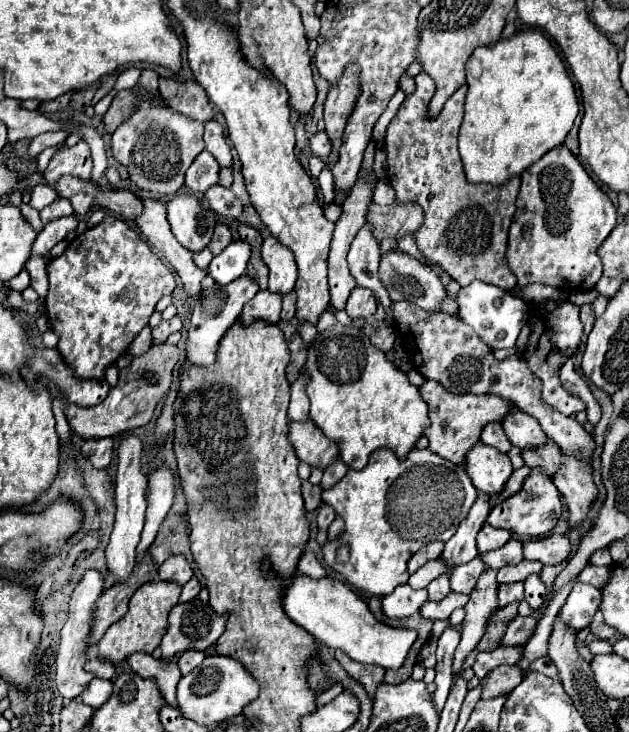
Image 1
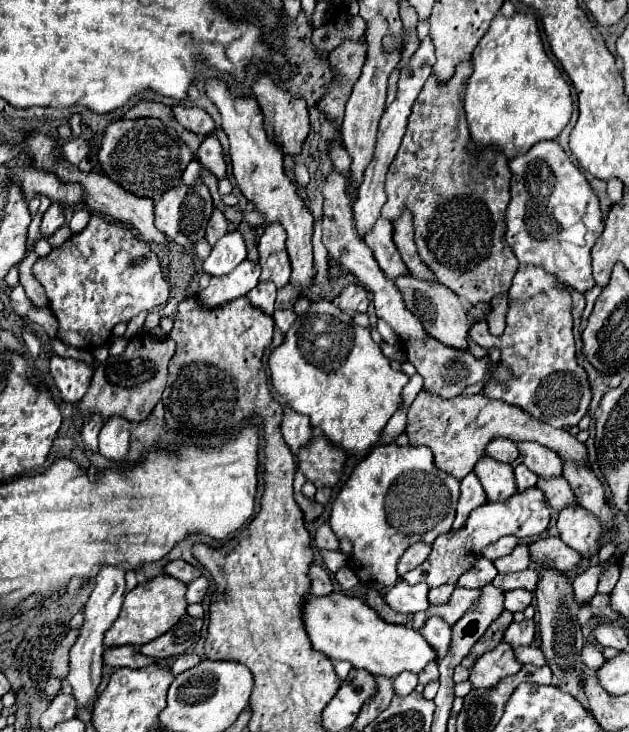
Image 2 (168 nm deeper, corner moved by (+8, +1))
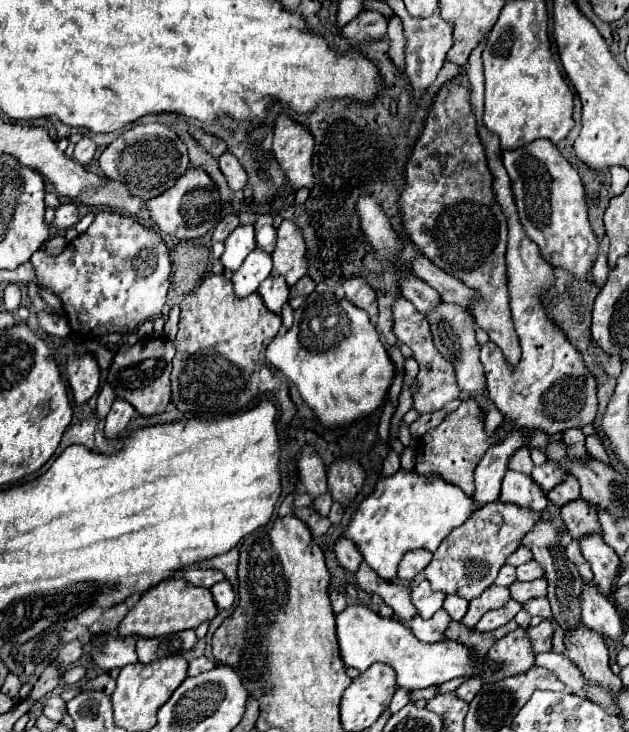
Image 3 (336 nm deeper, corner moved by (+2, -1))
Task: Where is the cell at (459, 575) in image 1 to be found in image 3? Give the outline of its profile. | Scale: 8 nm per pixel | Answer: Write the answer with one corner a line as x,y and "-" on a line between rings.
504,565
502,569
500,569
500,573
498,573
498,577
496,577
496,585
502,585
502,587
508,587
508,585
512,585
516,581
516,569
512,567
512,565

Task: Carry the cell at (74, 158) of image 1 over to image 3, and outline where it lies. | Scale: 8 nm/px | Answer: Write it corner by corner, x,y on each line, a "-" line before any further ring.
84,137
84,139
78,141
76,147
74,147
74,159
76,159
78,163
82,163
82,165
90,163
92,157
94,157
94,153
96,153
96,143
94,143
90,137

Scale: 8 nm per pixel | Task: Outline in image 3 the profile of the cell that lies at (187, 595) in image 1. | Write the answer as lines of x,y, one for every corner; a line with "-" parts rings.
226,579
220,581
220,583
216,583
210,591
214,595
214,601
216,601
218,609
232,607
232,603
234,603
234,591
232,591
232,585

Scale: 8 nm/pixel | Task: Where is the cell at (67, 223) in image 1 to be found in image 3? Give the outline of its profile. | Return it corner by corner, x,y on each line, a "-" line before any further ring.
62,203
58,209
56,209
56,219
54,219
54,225
58,231
66,231
70,227
74,227
78,223
78,207
74,203

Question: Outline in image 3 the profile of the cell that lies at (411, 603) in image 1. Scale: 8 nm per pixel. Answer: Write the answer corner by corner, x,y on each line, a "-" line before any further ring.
422,581
420,585
416,585
416,587
412,589
412,603
416,605
418,613
420,613
424,619
430,619
438,609
442,609
444,599
446,599
446,595
432,591
428,581

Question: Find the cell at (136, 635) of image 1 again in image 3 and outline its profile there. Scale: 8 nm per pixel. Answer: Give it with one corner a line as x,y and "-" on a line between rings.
168,579
152,587
140,601
128,611
124,621
118,627
120,635
134,635
134,637
160,637
168,633
180,633
186,629
196,629
204,621
212,621
218,609
206,587
194,587
186,583
186,579

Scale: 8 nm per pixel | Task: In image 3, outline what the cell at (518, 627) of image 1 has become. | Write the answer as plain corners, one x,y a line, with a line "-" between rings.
542,621
538,627
528,627
528,635
534,643
536,653
544,653
552,649
552,623

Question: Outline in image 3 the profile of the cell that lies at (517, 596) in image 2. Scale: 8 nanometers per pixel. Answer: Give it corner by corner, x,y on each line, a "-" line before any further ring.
540,597
540,599
530,599
524,609
530,613
530,615
538,615
542,619
552,619
552,611
550,611
550,601
546,597

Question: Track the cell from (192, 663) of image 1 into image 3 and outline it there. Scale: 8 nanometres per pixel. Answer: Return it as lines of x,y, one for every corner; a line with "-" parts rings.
198,657
198,659
192,659
192,661
190,661
188,675
200,675
200,673
210,671
210,669
214,669
214,667
216,667
214,661
210,661
210,659
206,659
206,657

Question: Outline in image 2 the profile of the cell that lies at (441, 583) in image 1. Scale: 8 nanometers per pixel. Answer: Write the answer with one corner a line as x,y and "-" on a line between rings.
440,585
440,587
434,587
434,589
430,589
430,603
432,605
440,605
440,603
446,603
448,601
448,597
452,595
452,591
454,591
454,585

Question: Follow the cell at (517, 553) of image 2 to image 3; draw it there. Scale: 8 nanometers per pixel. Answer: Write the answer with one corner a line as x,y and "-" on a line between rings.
534,559
528,561
528,563
524,563
524,565
520,565
520,567
516,569
516,573
518,573
518,579
520,579
520,581
532,581
532,579
544,577
542,567
540,567

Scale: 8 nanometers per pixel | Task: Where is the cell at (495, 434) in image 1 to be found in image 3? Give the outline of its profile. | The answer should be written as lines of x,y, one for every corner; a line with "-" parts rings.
528,447
518,449
518,451
510,457
510,463
508,463
508,469
510,469
510,471
520,471
520,473
524,473
524,475
530,475
532,467
534,467
534,463
532,463
532,459
530,459

